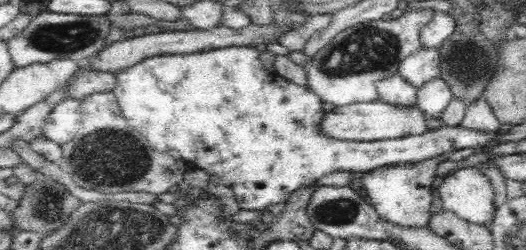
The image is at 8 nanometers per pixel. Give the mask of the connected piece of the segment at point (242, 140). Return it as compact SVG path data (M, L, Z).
M228 46L225 48L216 48L213 50L206 50L203 52L196 52L193 54L163 54L163 56L151 56L145 58L143 62L115 72L117 75L117 86L115 86L114 95L118 102L120 111L125 117L129 128L134 131L146 144L151 145L155 150L163 150L169 153L172 158L185 160L191 164L191 167L199 168L207 172L209 175L217 175L223 184L235 194L235 199L242 210L263 211L269 206L278 203L287 203L290 197L297 188L307 186L307 184L315 183L321 176L333 172L333 170L349 170L350 172L371 172L379 169L385 165L395 165L397 163L421 163L427 161L441 154L451 152L452 150L459 150L460 148L467 148L472 146L487 145L491 143L491 136L493 132L481 132L480 130L471 130L463 128L460 125L445 125L437 129L429 129L427 132L418 135L405 135L401 138L383 139L378 141L343 141L335 140L334 138L327 138L323 136L317 128L320 118L326 113L323 109L322 100L311 90L309 86L299 86L290 80L284 80L277 73L269 73L261 67L259 63L259 53L261 48L256 46Z

